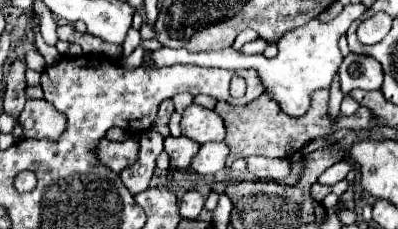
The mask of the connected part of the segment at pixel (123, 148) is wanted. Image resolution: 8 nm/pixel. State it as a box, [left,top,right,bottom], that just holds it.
[96,137,138,173]

